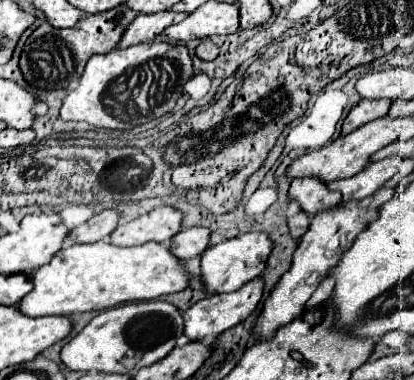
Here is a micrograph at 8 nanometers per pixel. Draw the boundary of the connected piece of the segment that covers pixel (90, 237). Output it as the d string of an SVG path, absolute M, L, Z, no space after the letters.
M102 210L100 214L96 214L94 218L90 218L88 222L80 224L78 228L74 228L70 232L70 238L78 244L88 244L88 242L98 242L98 240L106 240L114 228L120 222L120 212L118 210Z

